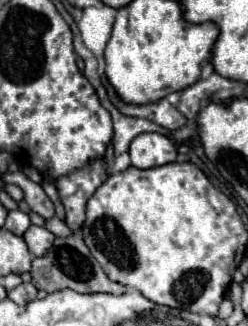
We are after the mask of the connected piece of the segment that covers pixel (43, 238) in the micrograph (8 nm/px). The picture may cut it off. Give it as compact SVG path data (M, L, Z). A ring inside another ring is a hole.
M30 225L22 237L24 237L30 253L36 257L44 255L52 247L52 241L54 241L54 235L46 227L38 227L38 225Z

